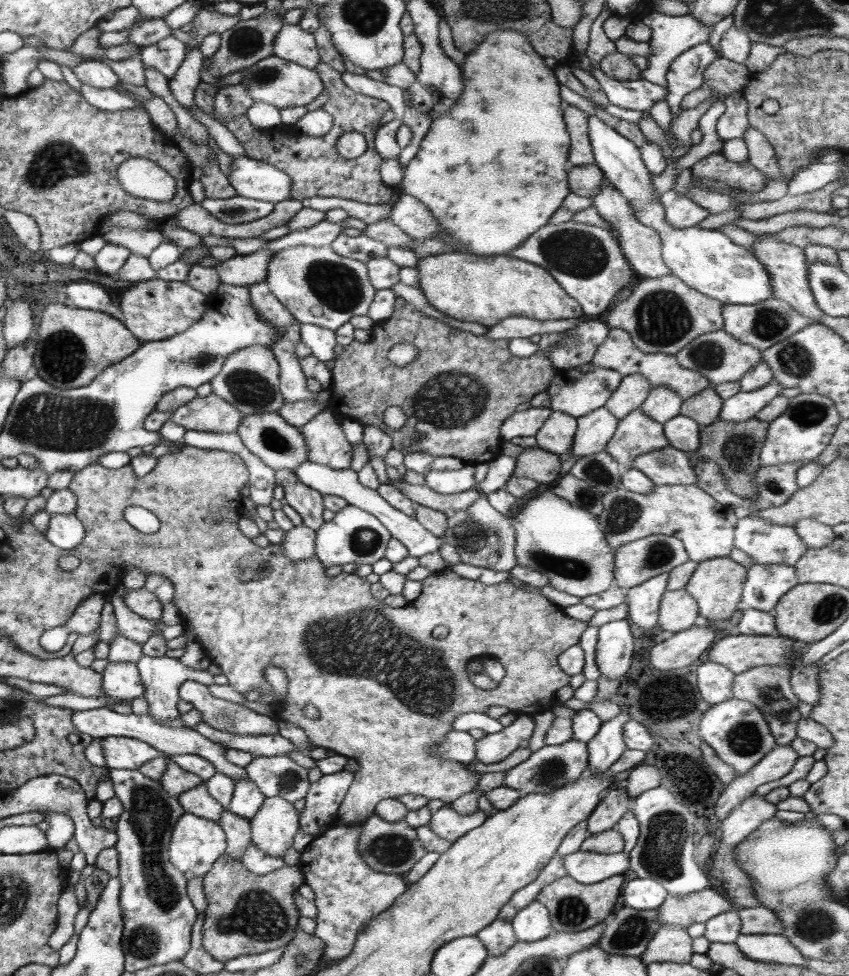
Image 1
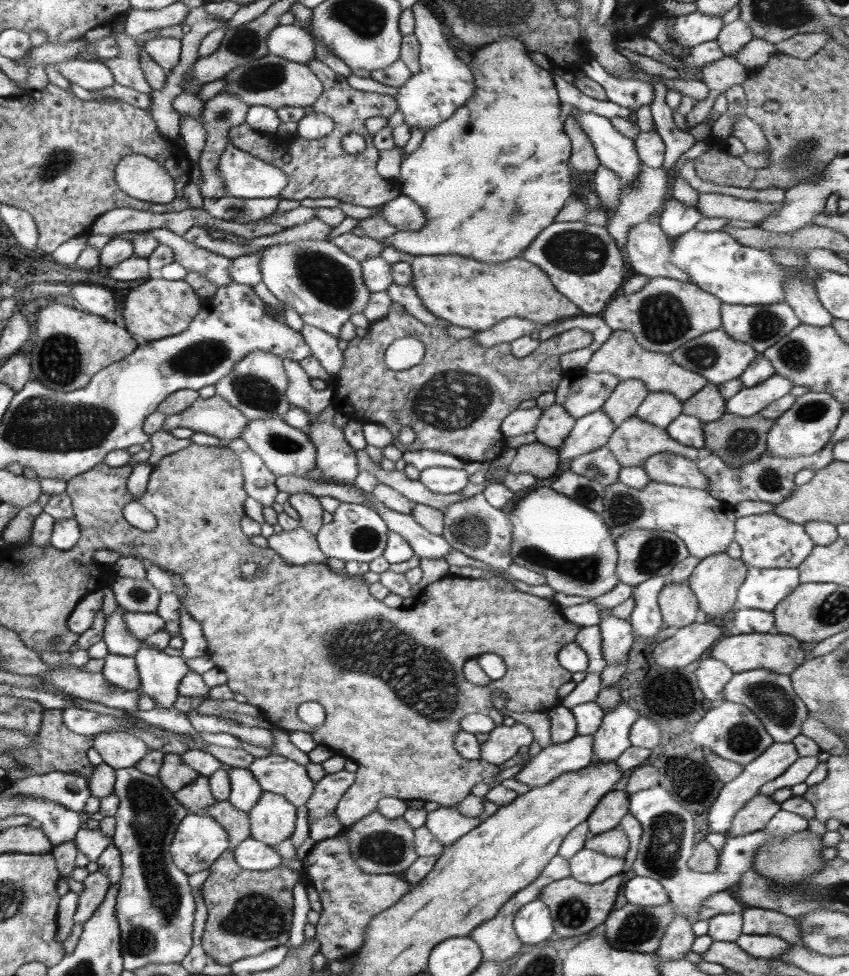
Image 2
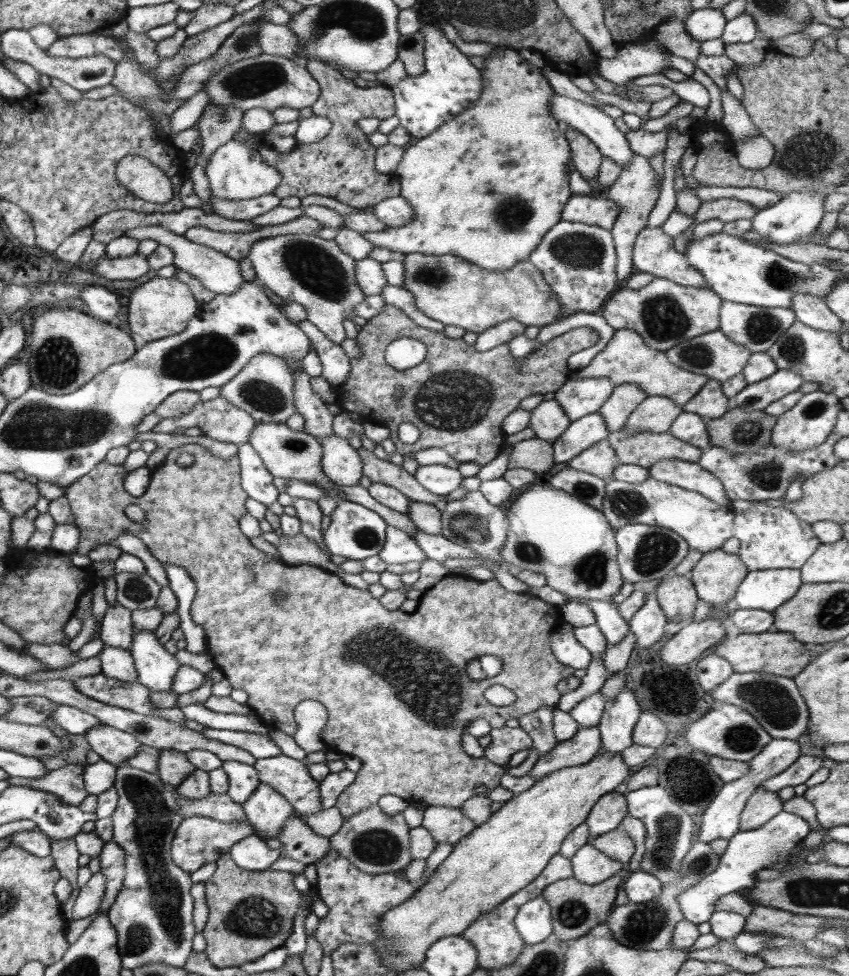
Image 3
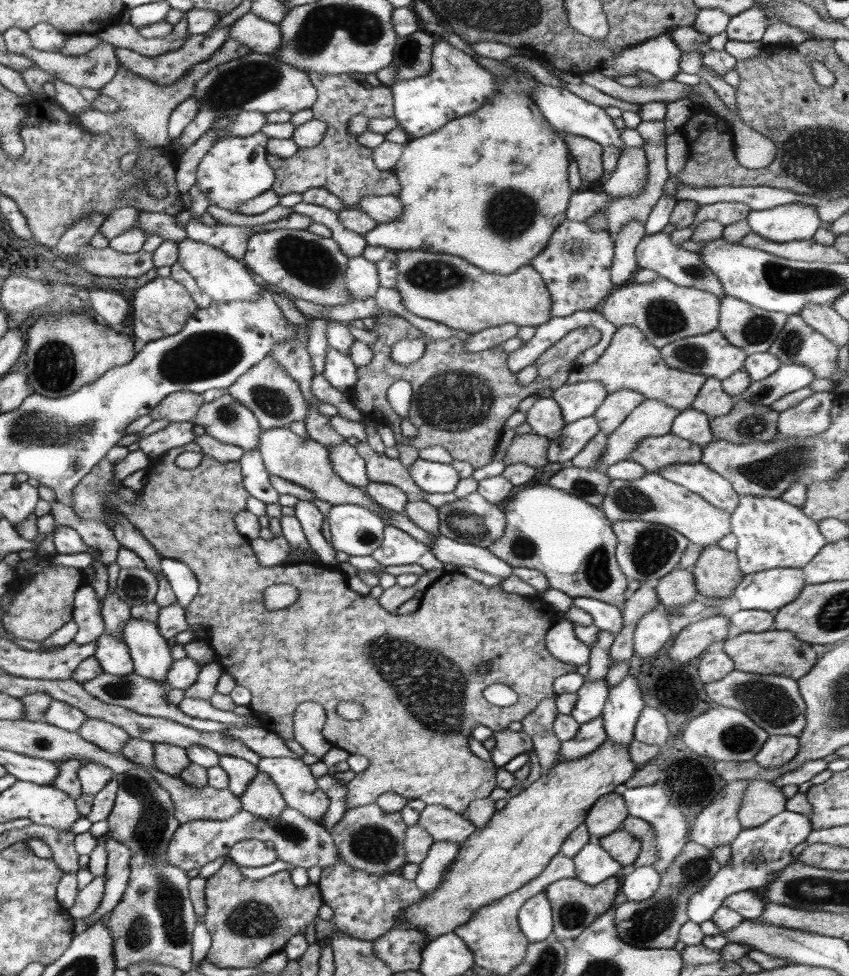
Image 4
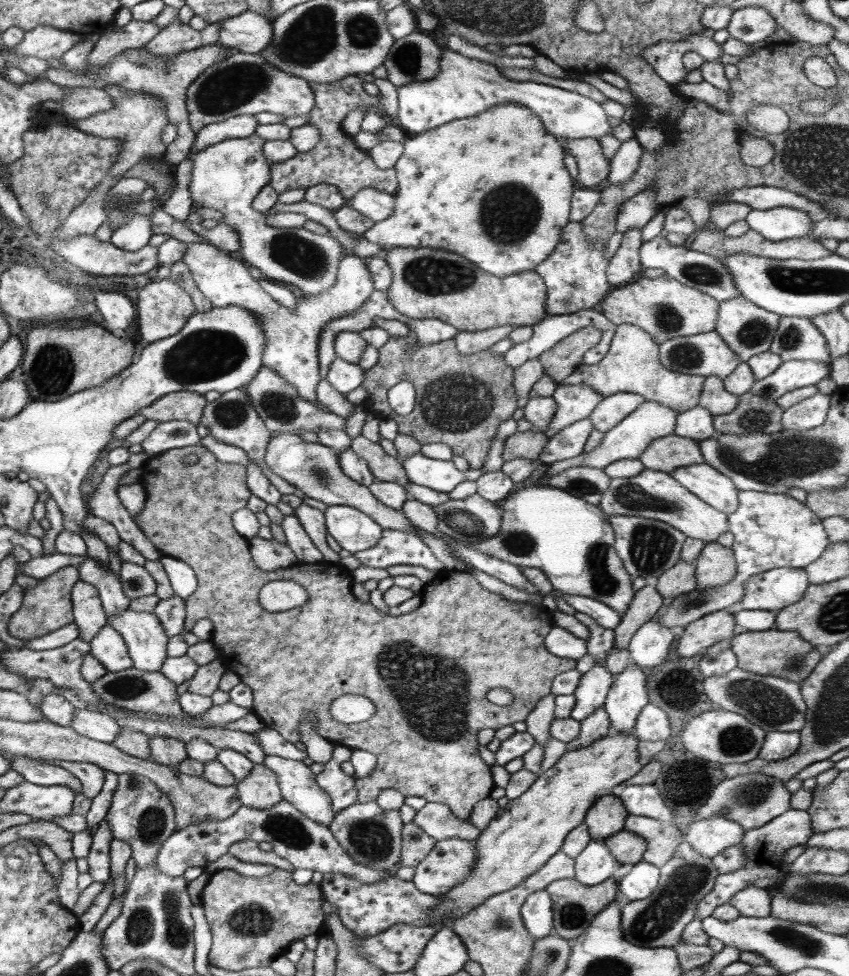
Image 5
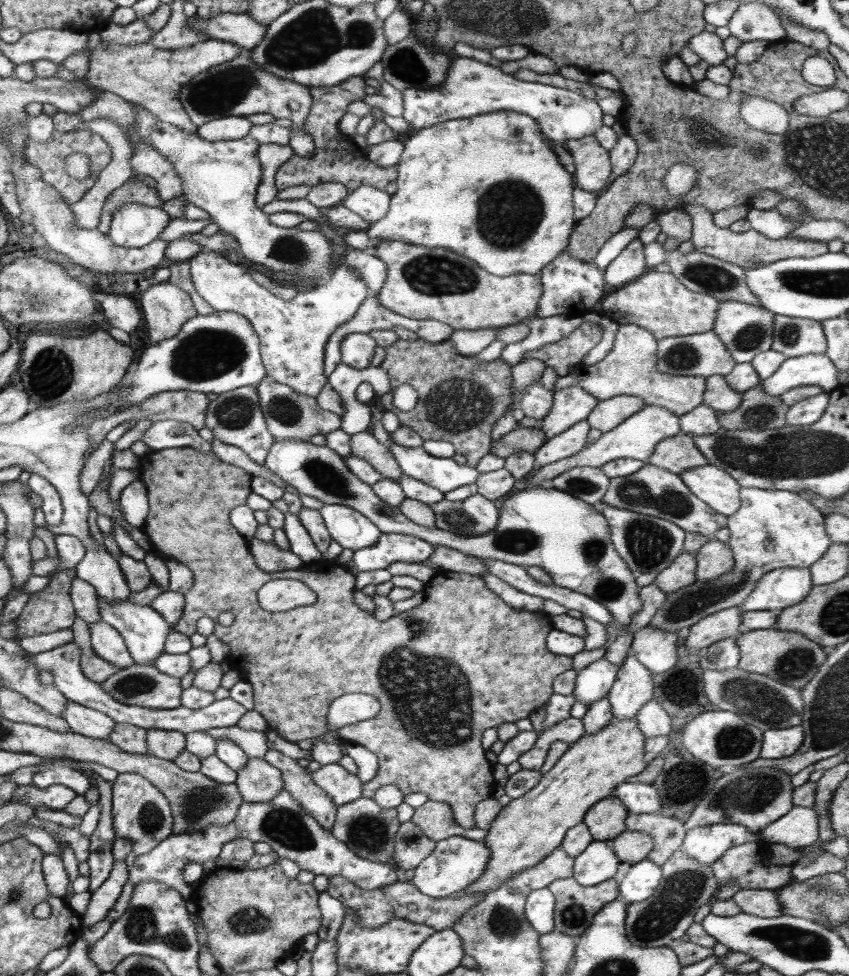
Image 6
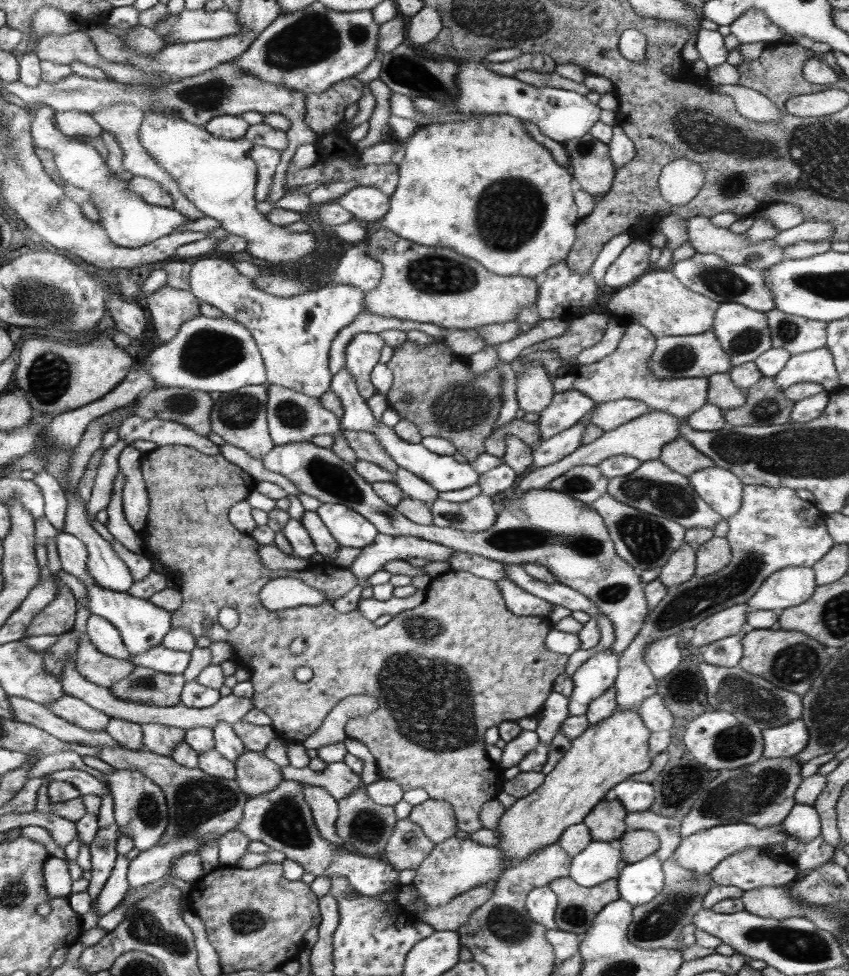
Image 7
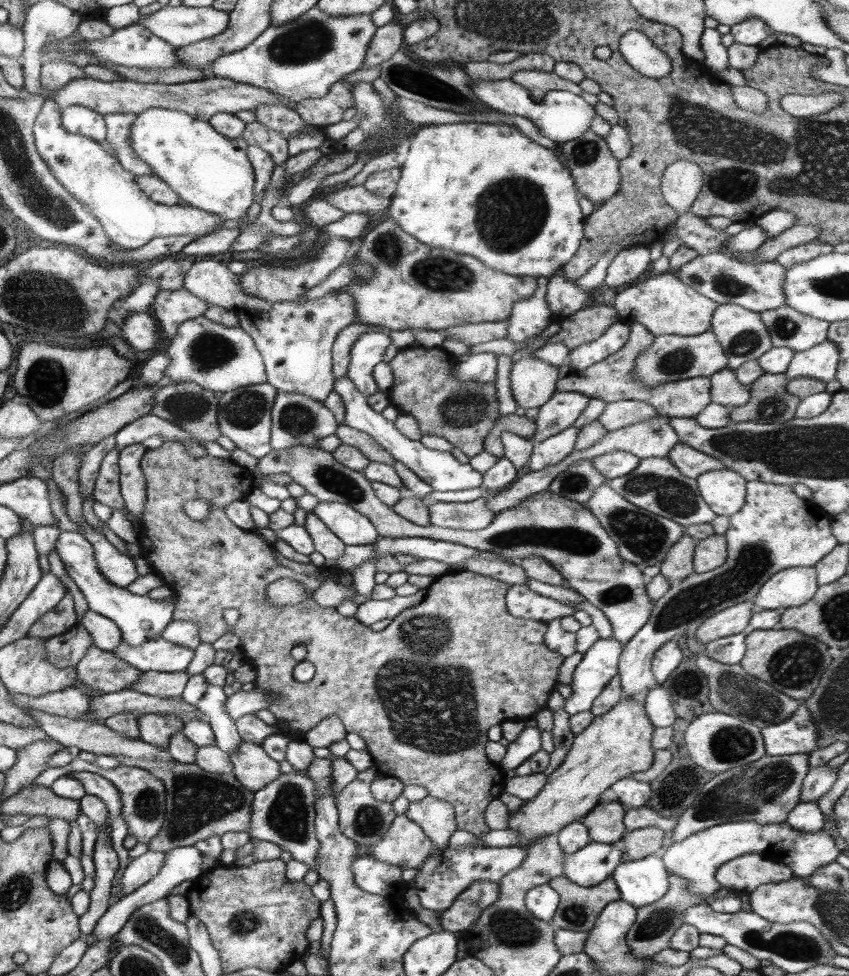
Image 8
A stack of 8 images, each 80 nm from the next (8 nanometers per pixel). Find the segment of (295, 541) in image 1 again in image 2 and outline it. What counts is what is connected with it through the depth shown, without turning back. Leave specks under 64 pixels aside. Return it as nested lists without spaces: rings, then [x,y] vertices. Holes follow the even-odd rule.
[[[300,526],[291,531],[281,531],[267,539],[269,548],[272,548],[280,558],[290,564],[322,563],[327,565],[326,556],[318,547],[317,538]]]

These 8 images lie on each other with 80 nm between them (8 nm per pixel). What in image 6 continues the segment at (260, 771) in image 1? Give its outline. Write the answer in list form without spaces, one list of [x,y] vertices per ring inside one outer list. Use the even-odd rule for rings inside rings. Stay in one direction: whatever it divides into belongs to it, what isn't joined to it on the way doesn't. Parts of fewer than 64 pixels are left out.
[[[272,749],[266,752],[264,761],[282,772],[283,790],[288,791],[322,829],[330,831],[336,820],[337,807],[332,798],[312,782],[310,770],[298,766],[286,754]]]

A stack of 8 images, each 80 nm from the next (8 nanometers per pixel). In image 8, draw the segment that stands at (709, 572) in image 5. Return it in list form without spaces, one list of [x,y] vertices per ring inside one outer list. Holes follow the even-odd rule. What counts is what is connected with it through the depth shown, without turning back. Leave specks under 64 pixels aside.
[[[714,533],[699,540],[694,550],[694,572],[702,574],[722,566],[727,559],[727,540],[722,534]]]

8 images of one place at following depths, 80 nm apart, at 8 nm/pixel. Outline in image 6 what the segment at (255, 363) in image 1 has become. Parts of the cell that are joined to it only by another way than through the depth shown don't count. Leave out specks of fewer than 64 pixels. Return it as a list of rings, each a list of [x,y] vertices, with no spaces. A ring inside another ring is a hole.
[[[266,375],[255,387],[260,401],[260,411],[276,441],[308,441],[311,436],[327,435],[341,428],[342,418],[338,414],[323,410],[314,397],[298,394],[293,388],[280,384],[271,376]]]

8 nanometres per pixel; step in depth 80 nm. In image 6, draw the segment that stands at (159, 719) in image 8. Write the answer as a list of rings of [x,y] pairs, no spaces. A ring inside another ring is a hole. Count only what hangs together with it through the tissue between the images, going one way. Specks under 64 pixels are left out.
[[[161,728],[147,729],[147,754],[158,759],[176,761],[185,748],[185,734]]]

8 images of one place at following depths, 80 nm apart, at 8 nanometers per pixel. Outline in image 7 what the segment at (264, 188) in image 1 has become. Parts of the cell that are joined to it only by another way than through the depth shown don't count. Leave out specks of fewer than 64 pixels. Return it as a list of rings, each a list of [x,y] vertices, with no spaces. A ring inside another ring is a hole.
[[[151,110],[146,111],[143,114],[143,121],[141,122],[139,133],[138,133],[141,145],[150,153],[150,156],[156,160],[156,162],[164,169],[172,178],[178,183],[182,194],[193,202],[196,205],[196,208],[199,208],[203,213],[204,217],[210,217],[214,220],[220,221],[220,226],[225,228],[228,232],[232,234],[236,234],[236,236],[242,236],[244,240],[247,242],[247,247],[245,249],[248,254],[251,254],[254,258],[260,258],[260,260],[266,260],[266,262],[270,262],[270,264],[296,264],[300,258],[304,258],[304,256],[308,256],[308,254],[312,254],[316,248],[318,248],[318,241],[314,238],[311,232],[291,232],[288,229],[283,229],[283,227],[278,226],[270,221],[269,217],[265,215],[261,215],[256,208],[257,200],[255,199],[255,186],[257,183],[257,166],[252,157],[250,156],[251,148],[253,144],[246,140],[244,137],[240,137],[234,140],[224,139],[220,136],[212,136],[206,129],[205,124],[202,126],[198,126],[197,124],[192,124],[187,120],[184,120],[178,115],[169,116],[169,114],[162,114],[161,112],[152,112]]]

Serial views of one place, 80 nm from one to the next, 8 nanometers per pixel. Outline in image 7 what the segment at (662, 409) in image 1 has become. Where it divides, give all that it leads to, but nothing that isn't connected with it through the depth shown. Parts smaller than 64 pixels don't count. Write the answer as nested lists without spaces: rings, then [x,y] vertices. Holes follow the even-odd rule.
[[[652,409],[652,412],[648,412],[646,416],[640,416],[634,421],[630,420],[630,422],[621,424],[618,428],[604,431],[602,436],[594,440],[594,442],[585,445],[581,444],[574,452],[565,456],[562,460],[543,467],[536,467],[534,471],[522,478],[516,491],[514,491],[514,496],[528,491],[548,488],[549,482],[552,482],[557,476],[568,472],[571,468],[582,465],[598,466],[611,456],[622,454],[637,458],[641,462],[657,459],[660,456],[662,446],[680,437],[680,425],[681,421],[676,416]]]

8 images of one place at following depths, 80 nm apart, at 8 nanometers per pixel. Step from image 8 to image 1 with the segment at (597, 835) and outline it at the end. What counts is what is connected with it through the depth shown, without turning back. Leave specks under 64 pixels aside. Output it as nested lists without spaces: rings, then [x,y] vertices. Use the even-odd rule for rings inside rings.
[[[610,788],[586,820],[588,831],[597,834],[614,829],[630,807],[631,799],[625,789]]]

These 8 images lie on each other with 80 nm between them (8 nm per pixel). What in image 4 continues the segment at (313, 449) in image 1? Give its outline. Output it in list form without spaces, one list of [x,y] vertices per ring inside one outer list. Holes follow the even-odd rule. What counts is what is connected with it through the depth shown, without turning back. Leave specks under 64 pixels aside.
[[[344,441],[328,447],[328,454],[335,474],[344,482],[365,488],[371,481],[367,475],[365,460],[357,453],[355,446]]]

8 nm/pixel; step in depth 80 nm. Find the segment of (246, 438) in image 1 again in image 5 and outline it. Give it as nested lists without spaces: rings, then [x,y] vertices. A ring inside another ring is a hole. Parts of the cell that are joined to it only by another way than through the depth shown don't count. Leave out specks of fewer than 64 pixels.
[[[292,433],[272,434],[264,455],[266,466],[289,482],[300,488],[310,498],[325,502],[327,505],[342,505],[357,508],[373,518],[383,529],[399,530],[414,534],[422,531],[414,526],[402,511],[394,510],[382,504],[371,492],[369,487],[355,483],[348,478],[340,466],[338,453],[320,443],[302,440]]]

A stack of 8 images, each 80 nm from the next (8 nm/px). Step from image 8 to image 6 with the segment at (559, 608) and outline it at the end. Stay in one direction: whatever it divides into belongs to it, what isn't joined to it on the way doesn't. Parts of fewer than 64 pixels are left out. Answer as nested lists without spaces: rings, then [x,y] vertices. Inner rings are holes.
[[[486,573],[482,577],[485,580],[486,586],[511,607],[535,614],[539,614],[542,611],[543,599],[539,596],[532,596],[525,592],[520,592],[520,590],[516,590],[516,588],[493,574]]]

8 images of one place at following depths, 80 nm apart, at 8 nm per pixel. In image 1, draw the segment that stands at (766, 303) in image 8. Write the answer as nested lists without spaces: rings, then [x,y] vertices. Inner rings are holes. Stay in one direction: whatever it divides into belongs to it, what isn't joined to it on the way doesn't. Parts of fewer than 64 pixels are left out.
[[[603,176],[603,185],[601,186],[600,192],[592,199],[601,218],[604,219],[612,229],[615,228],[615,230],[617,230],[618,235],[616,235],[616,238],[619,241],[619,247],[622,249],[626,260],[630,263],[630,267],[640,279],[659,278],[660,276],[672,274],[668,266],[666,266],[661,259],[661,240],[658,233],[655,232],[653,228],[637,220],[628,201],[622,196],[619,190],[616,190],[616,188],[609,183],[609,180],[605,179],[605,176]]]

